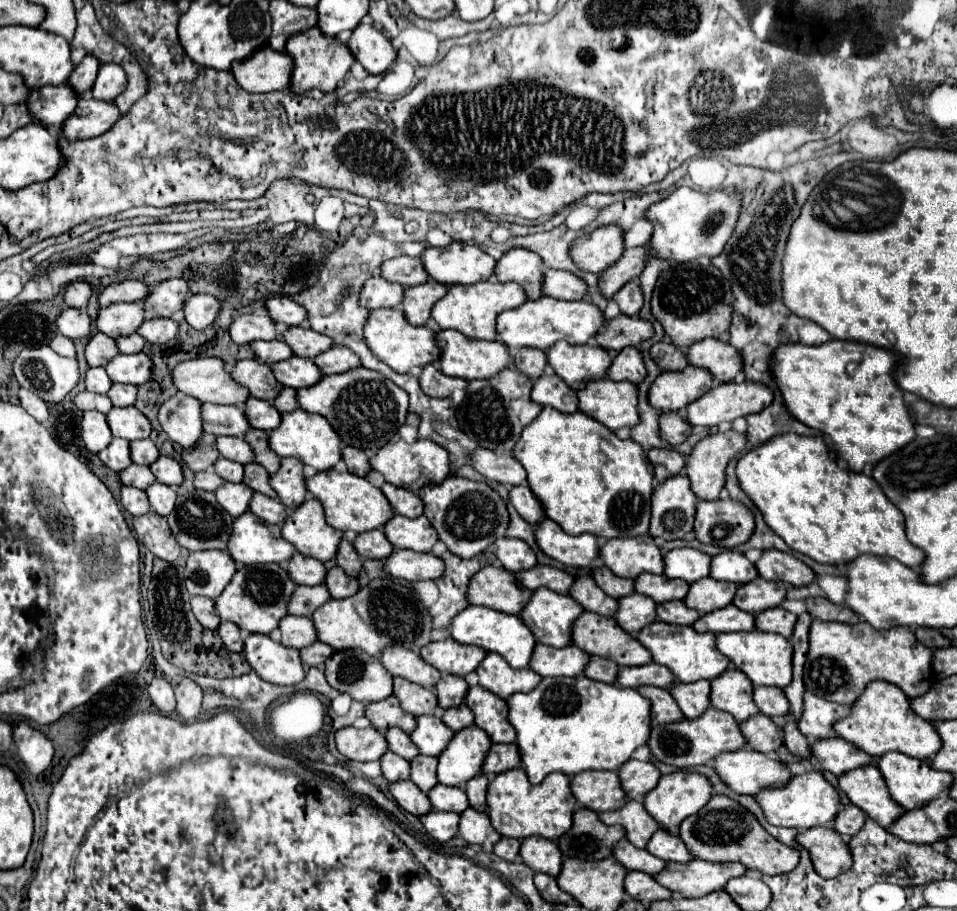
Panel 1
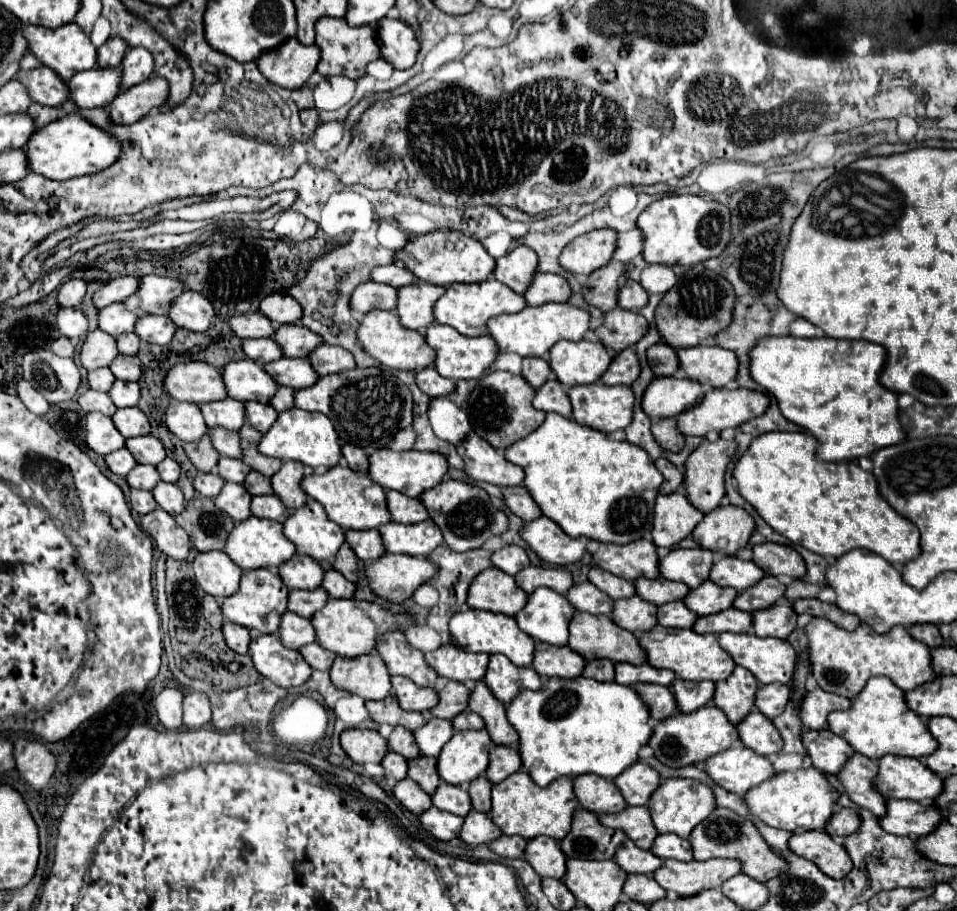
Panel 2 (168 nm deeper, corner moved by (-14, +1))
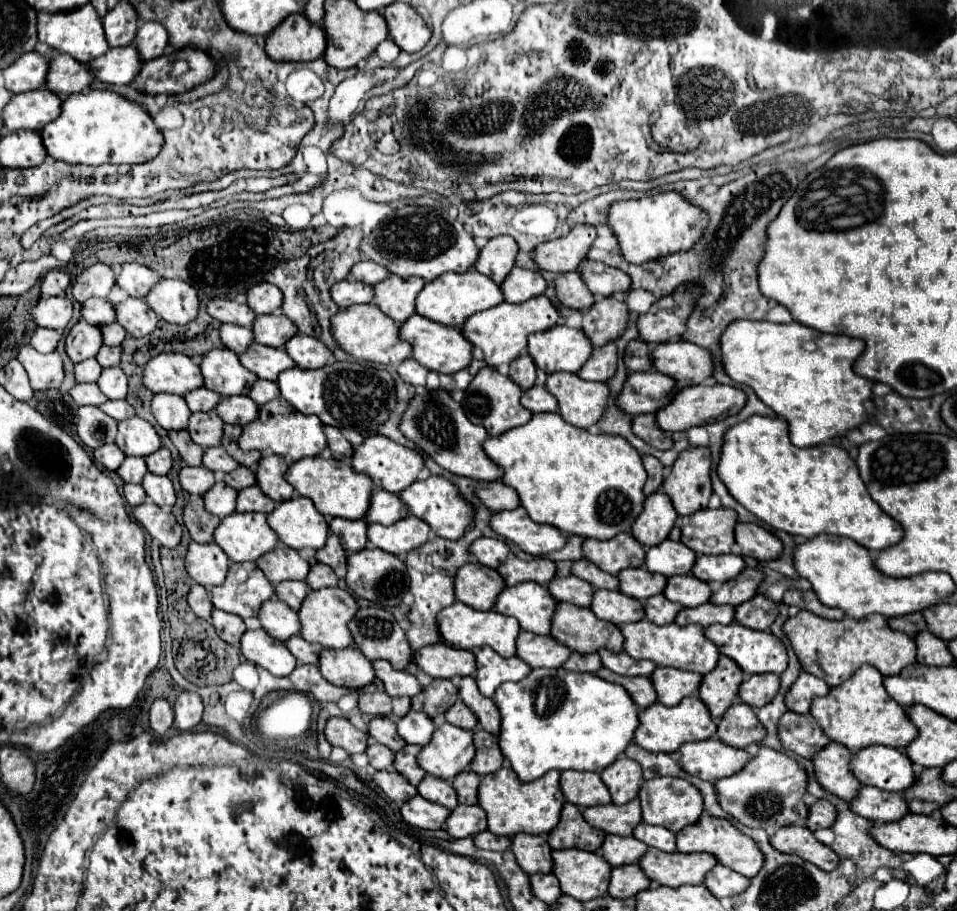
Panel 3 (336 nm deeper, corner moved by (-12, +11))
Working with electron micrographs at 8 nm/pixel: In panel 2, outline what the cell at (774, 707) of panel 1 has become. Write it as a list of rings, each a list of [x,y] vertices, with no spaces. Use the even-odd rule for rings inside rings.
[[[772,683],[772,685],[760,687],[760,691],[756,693],[754,705],[762,715],[766,715],[768,719],[774,719],[784,711],[788,699],[790,699],[790,687],[782,683]]]

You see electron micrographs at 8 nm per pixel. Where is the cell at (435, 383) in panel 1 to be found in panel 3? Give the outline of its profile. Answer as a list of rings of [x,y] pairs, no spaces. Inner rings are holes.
[[[406,359],[398,365],[398,375],[410,385],[426,385],[428,373],[430,371],[420,363],[416,363],[416,359]]]

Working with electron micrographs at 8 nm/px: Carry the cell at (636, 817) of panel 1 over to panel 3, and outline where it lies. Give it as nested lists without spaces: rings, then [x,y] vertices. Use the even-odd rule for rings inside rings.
[[[632,799],[624,805],[598,805],[598,807],[586,807],[584,819],[592,825],[602,829],[604,833],[614,835],[632,835],[632,829],[642,821],[642,807],[640,799]]]

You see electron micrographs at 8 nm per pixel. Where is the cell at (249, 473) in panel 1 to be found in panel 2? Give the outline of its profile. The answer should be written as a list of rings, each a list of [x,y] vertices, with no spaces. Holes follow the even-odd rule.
[[[250,471],[246,481],[242,483],[246,487],[246,491],[250,495],[270,495],[272,493],[272,485],[270,485],[270,479],[256,473],[256,471]]]

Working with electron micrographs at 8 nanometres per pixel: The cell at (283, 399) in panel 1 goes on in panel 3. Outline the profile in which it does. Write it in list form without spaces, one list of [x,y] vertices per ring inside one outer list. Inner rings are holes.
[[[258,379],[256,385],[252,385],[250,393],[248,393],[258,405],[264,405],[276,397],[280,397],[280,389],[276,385],[276,381],[264,381],[264,379]]]

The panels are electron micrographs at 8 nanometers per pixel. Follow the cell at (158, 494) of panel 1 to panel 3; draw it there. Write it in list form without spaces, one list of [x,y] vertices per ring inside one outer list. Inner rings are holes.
[[[148,473],[142,481],[142,487],[146,489],[146,495],[162,509],[170,509],[176,503],[176,493],[168,477]]]

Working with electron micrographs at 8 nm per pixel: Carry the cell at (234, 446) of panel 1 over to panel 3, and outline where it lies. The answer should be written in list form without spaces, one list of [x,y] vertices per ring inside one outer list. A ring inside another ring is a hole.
[[[216,411],[208,413],[192,413],[188,433],[192,441],[196,441],[200,447],[218,447],[224,437],[224,421]]]

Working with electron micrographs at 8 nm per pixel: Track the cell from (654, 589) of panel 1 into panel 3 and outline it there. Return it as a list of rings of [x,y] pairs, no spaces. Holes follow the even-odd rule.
[[[622,569],[618,573],[620,579],[620,591],[624,595],[630,595],[634,599],[648,599],[658,593],[664,593],[664,585],[668,579],[660,573],[648,573],[646,569]]]

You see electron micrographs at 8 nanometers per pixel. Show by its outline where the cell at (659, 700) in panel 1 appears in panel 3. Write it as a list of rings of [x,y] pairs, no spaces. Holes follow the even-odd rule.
[[[600,669],[598,675],[604,677],[606,681],[618,683],[618,685],[622,685],[624,689],[628,689],[630,697],[634,699],[634,703],[638,705],[640,711],[648,709],[650,705],[654,705],[654,703],[658,701],[656,689],[654,689],[654,683],[652,683],[650,677],[626,677],[626,675],[612,673],[610,669]]]

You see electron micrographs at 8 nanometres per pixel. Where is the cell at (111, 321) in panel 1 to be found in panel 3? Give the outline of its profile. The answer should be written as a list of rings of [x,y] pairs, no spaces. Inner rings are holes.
[[[92,297],[82,305],[82,319],[92,323],[92,325],[106,325],[106,323],[114,323],[116,321],[116,309],[110,301],[100,299],[100,297]]]

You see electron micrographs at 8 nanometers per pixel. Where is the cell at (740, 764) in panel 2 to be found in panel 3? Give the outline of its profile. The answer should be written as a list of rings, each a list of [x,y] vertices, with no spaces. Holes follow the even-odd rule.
[[[706,739],[698,743],[688,743],[680,747],[680,765],[700,779],[718,781],[730,777],[748,765],[752,759],[744,749],[730,747],[720,739]]]

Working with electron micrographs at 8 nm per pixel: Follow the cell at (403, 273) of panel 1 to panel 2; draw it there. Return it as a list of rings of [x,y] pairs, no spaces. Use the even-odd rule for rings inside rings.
[[[390,263],[390,265],[382,265],[382,267],[374,267],[374,271],[370,273],[370,281],[386,283],[386,285],[398,289],[398,287],[410,285],[414,281],[414,275],[410,271],[406,271],[404,267],[400,267],[398,263]]]

